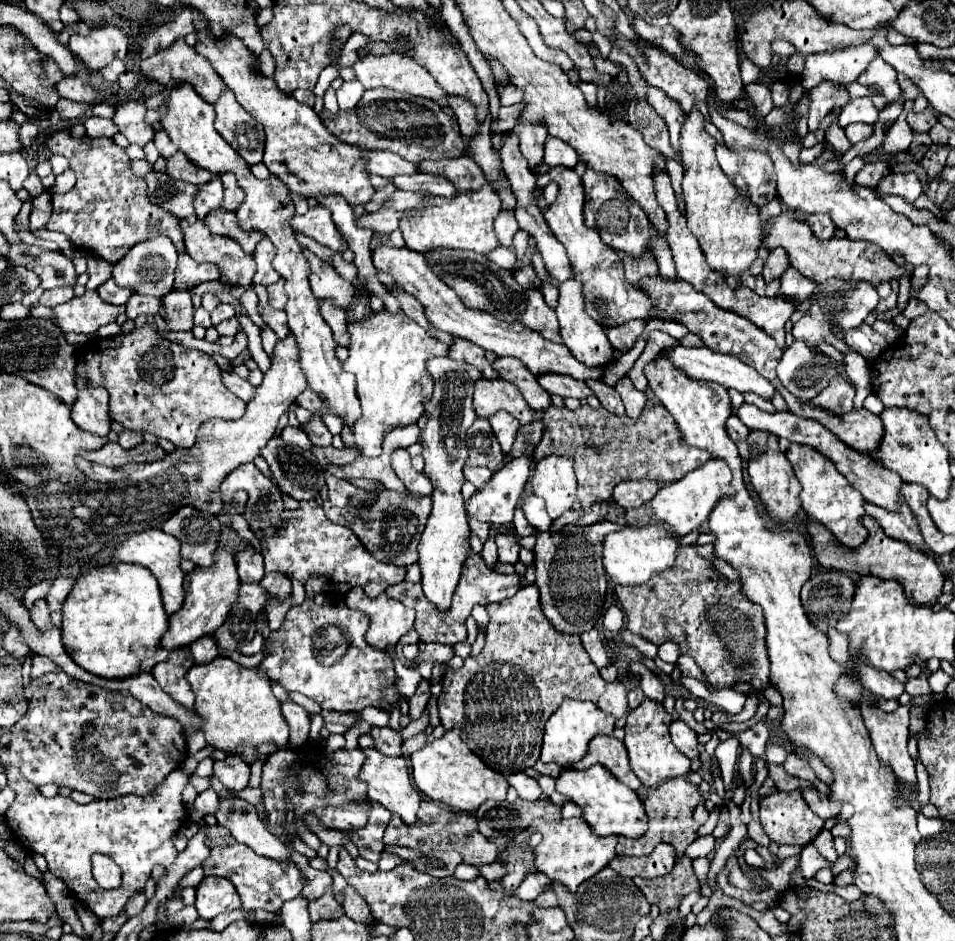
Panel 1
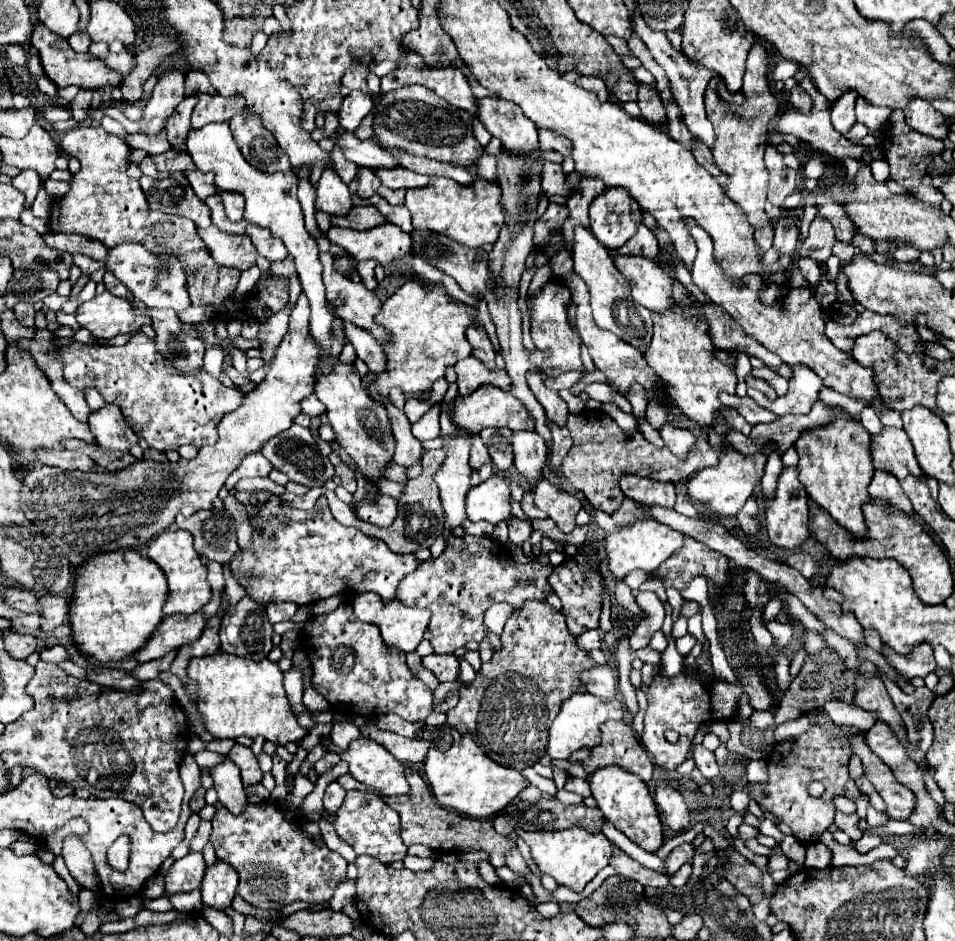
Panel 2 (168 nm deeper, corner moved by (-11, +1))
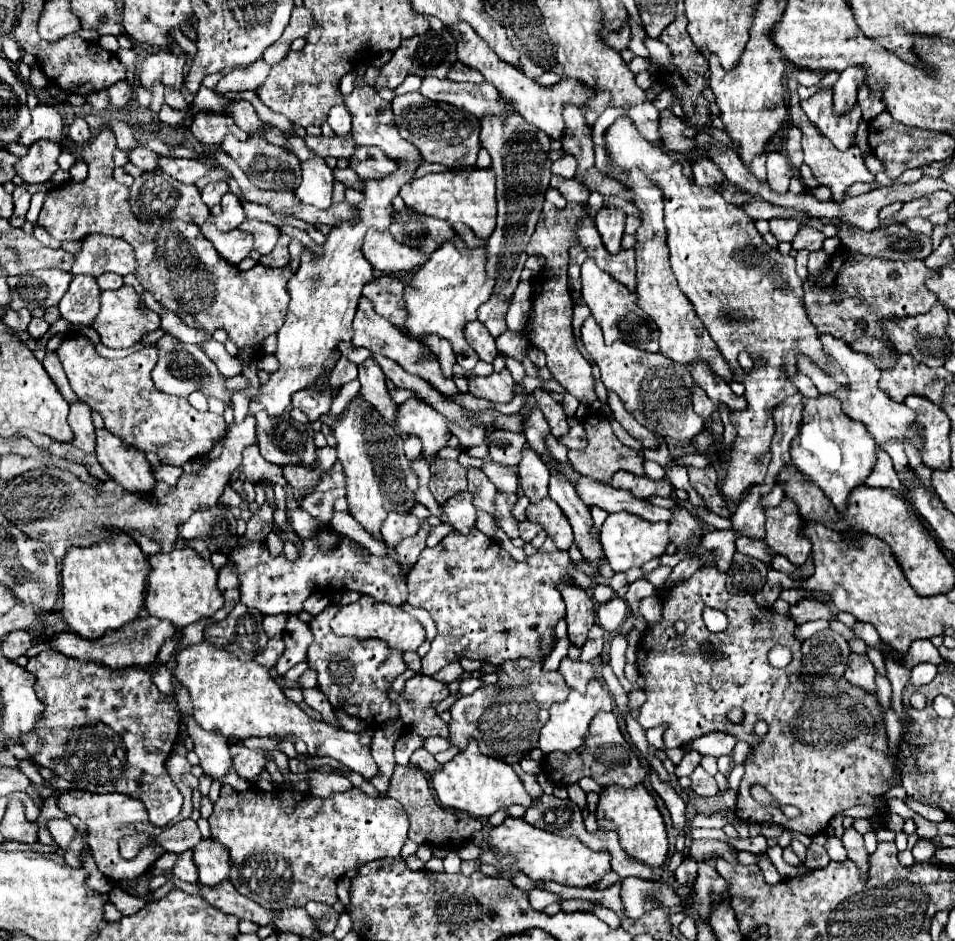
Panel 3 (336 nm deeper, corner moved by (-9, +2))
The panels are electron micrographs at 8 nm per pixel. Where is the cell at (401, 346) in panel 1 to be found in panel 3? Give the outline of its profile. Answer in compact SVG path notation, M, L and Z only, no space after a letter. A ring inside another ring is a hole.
M451 241L441 245L431 257L425 267L421 267L415 277L411 279L407 291L405 291L405 309L407 309L407 329L413 337L423 335L439 335L443 339L449 339L452 345L456 362L466 371L471 371L479 357L469 347L463 335L463 327L469 321L477 319L477 309L483 305L495 287L495 281L487 277L485 271L487 265L487 249L471 249L469 253L459 253Z

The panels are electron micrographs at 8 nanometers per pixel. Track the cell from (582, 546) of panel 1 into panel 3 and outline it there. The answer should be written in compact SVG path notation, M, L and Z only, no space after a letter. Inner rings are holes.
M559 585L559 593L563 595L563 601L567 605L565 621L567 621L569 641L575 647L583 647L583 643L587 641L587 633L595 623L593 601L585 593L585 589L577 585Z

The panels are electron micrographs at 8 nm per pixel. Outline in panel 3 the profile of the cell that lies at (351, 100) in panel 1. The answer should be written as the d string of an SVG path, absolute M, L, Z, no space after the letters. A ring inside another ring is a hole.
M337 105L329 111L329 119L327 123L331 125L331 129L337 133L337 135L349 135L349 129L351 129L351 117L349 117L349 111L345 109L345 105Z

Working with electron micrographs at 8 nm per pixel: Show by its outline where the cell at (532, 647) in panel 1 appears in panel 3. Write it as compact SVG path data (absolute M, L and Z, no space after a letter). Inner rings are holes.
M505 661L499 671L499 681L495 685L485 685L469 697L461 697L451 707L449 721L449 743L459 751L465 749L469 737L479 741L483 755L507 763L519 763L531 749L537 747L539 731L549 719L549 707L555 701L565 701L569 687L561 673L543 673L541 663L535 661Z

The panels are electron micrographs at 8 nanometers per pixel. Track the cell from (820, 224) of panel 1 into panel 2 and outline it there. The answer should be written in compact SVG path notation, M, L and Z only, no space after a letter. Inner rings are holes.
M817 216L817 218L811 222L807 240L801 242L801 246L799 246L799 256L809 256L809 258L813 258L815 262L823 264L823 262L829 260L831 248L833 248L835 242L837 242L837 238L835 238L835 228L833 228L833 224L831 224L827 218Z

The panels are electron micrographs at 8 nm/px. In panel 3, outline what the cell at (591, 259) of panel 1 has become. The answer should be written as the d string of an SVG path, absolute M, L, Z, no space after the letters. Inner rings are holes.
M587 259L581 265L581 283L583 283L583 301L591 309L591 315L599 323L605 335L605 343L611 345L613 341L623 341L627 345L633 345L643 351L659 351L659 329L653 325L651 317L645 317L641 313L641 307L637 305L639 295L631 293L625 285L619 281L613 281L605 271L601 271L593 259Z

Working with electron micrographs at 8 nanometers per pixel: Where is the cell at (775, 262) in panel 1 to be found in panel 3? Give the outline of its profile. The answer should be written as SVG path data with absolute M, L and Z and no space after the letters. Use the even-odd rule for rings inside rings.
M771 219L769 227L777 241L791 241L801 225L795 219Z

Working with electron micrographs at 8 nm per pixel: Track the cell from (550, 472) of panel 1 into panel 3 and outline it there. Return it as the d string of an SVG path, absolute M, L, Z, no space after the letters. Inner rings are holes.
M547 497L547 501L529 505L527 521L539 523L543 527L543 531L547 533L547 537L553 539L557 549L569 551L569 547L573 545L571 525L569 525L567 517L561 513L561 509L557 509L557 503L551 497Z

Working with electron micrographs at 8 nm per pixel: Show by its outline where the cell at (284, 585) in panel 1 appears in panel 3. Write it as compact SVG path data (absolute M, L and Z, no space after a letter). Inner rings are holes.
M273 615L273 617L265 617L263 619L263 631L265 635L271 639L275 635L279 635L283 629L285 629L285 621L287 621L287 615Z

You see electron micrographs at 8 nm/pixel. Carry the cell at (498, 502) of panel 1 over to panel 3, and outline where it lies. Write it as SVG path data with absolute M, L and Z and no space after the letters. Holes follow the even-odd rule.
M459 493L441 505L447 523L453 525L455 531L467 535L469 529L475 525L475 507L473 507L471 493Z

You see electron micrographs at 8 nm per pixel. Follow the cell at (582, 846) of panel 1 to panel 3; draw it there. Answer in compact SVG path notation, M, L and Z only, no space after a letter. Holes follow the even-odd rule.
M507 817L501 825L493 827L489 831L487 845L489 845L489 849L493 849L501 855L515 855L515 863L519 865L519 871L523 871L527 877L531 877L535 881L555 881L559 885L587 887L595 881L601 881L611 871L609 853L591 851L577 837L563 839L563 837L547 833L539 827L533 827L523 819Z

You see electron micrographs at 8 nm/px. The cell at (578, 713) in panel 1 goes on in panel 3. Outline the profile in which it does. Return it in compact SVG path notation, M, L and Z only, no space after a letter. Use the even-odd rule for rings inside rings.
M595 679L589 681L587 691L579 693L579 691L571 691L569 697L563 703L553 703L549 707L549 721L543 725L541 729L541 737L539 737L539 749L543 753L551 753L551 751L563 751L563 753L571 753L573 749L583 745L587 727L591 723L591 719L595 717L597 711L613 711L613 699L609 697L607 689Z

